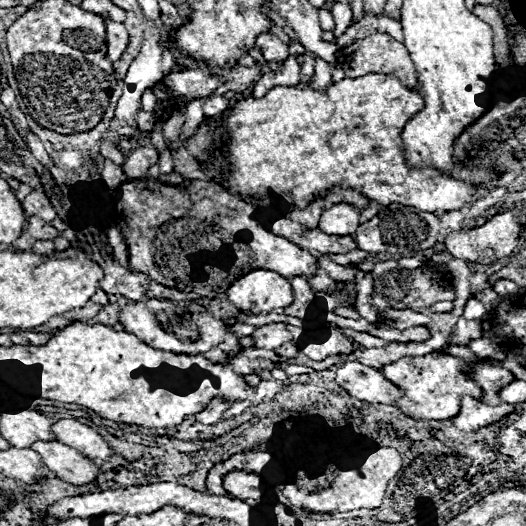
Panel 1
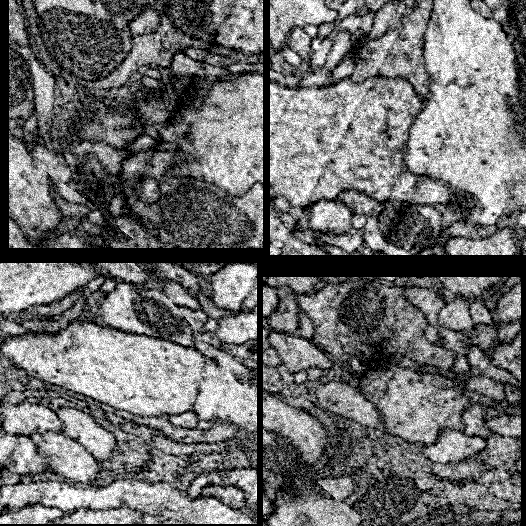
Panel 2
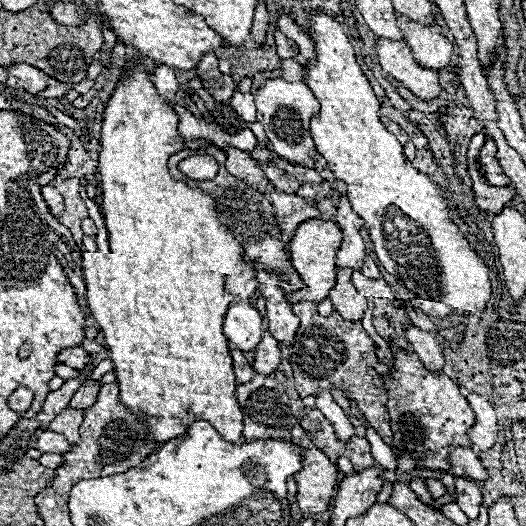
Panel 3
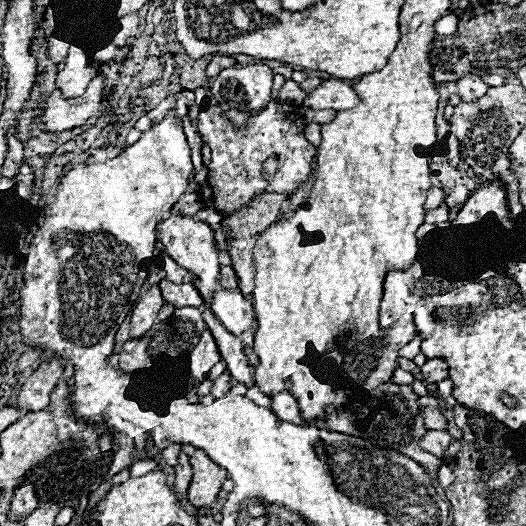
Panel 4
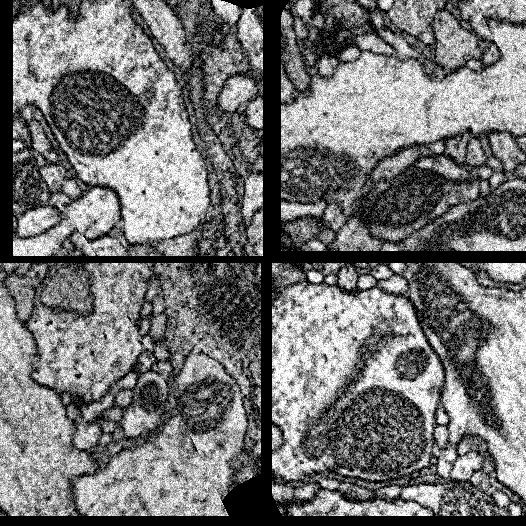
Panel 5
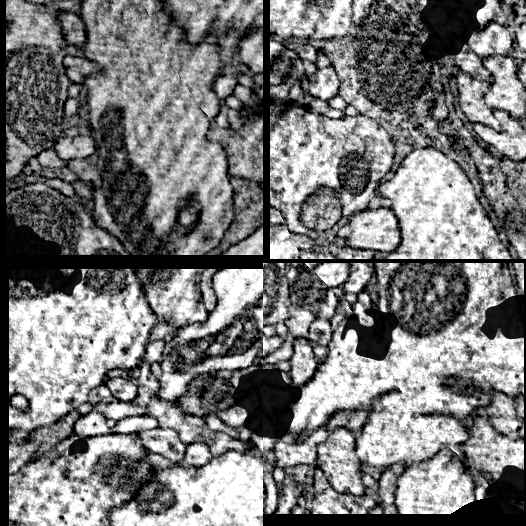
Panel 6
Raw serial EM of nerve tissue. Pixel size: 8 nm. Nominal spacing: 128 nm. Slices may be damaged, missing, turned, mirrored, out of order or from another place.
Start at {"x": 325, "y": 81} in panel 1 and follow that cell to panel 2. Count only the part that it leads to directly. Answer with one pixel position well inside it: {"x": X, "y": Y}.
{"x": 322, "y": 75}

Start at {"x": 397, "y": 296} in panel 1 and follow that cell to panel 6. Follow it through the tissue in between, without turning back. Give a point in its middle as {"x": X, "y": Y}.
{"x": 310, "y": 287}

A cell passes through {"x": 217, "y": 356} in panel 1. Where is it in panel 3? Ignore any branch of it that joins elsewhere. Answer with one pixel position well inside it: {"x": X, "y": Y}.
{"x": 316, "y": 192}

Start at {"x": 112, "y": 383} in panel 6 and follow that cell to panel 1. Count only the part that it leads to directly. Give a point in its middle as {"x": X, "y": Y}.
{"x": 271, "y": 46}

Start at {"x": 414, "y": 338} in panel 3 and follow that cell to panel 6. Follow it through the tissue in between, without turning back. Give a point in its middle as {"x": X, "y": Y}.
{"x": 500, "y": 411}

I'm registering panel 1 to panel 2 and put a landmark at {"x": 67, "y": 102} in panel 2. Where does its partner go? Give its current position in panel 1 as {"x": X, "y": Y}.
{"x": 55, "y": 148}

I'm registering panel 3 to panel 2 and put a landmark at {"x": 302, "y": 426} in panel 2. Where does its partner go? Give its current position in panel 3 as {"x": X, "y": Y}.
{"x": 444, "y": 279}

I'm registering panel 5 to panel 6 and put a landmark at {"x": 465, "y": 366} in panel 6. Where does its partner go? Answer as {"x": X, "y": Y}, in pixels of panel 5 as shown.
{"x": 74, "y": 33}

